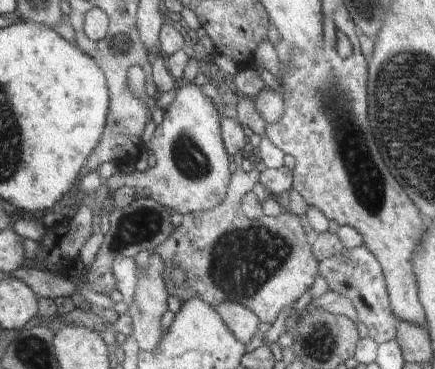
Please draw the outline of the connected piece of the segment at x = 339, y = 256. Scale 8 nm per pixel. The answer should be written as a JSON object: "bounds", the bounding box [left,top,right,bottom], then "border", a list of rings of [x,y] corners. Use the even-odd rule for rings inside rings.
{"bounds":[311,230,397,344],"border":[[[329,230],[318,232],[311,246],[319,262],[319,273],[327,281],[329,290],[348,297],[358,313],[357,320],[369,330],[369,339],[378,344],[394,339],[397,317],[392,310],[384,273],[377,258],[363,245],[352,250],[347,249],[336,233]]]}

